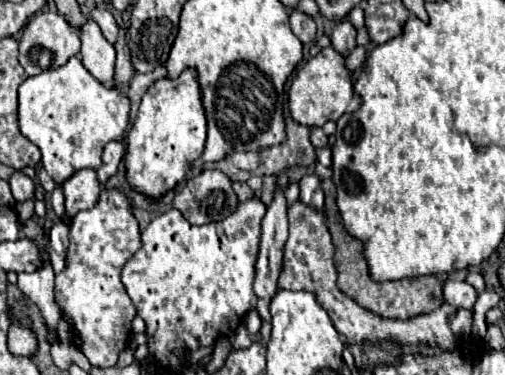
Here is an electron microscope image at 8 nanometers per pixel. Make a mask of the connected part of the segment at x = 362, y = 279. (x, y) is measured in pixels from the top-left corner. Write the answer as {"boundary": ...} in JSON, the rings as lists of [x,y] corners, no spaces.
{"boundary":[[[323,180],[321,188],[325,192],[325,218],[327,218],[327,228],[333,238],[335,246],[335,270],[337,270],[337,286],[339,290],[355,300],[359,306],[383,316],[383,318],[395,318],[395,320],[409,320],[413,316],[429,314],[435,308],[443,304],[443,290],[441,290],[441,278],[437,276],[421,276],[421,278],[405,278],[405,280],[395,280],[395,282],[383,282],[377,284],[369,278],[367,274],[367,262],[363,256],[363,244],[347,234],[343,228],[343,222],[339,220],[339,210],[335,204],[335,186],[331,180]]]}

